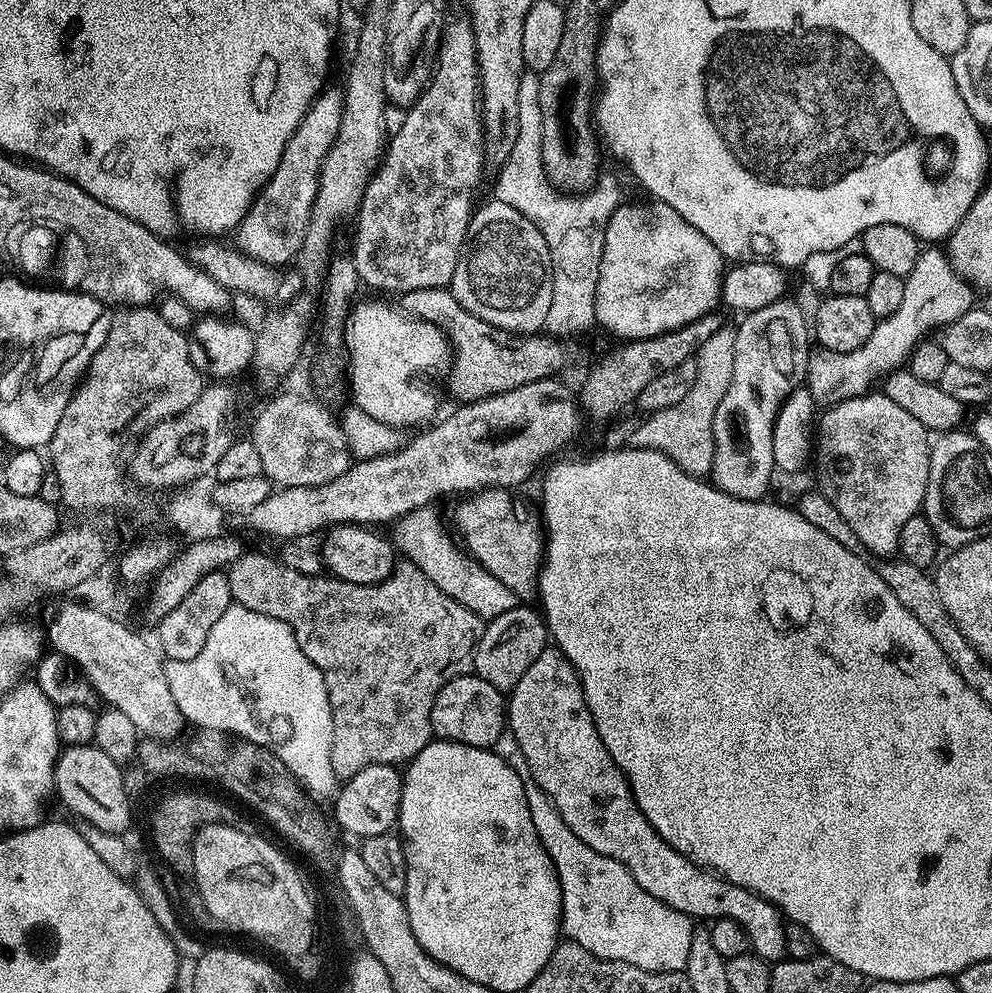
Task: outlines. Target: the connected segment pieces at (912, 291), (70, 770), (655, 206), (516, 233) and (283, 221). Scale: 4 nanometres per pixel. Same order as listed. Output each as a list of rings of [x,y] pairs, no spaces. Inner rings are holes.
[[[928,246],[914,262],[914,270],[904,277],[902,303],[884,320],[877,320],[870,338],[849,352],[831,352],[817,347],[808,360],[806,389],[817,405],[831,406],[846,398],[863,396],[875,382],[883,381],[896,368],[907,365],[908,355],[929,334],[947,328],[974,307],[974,289],[961,278],[948,261],[943,247]],[[872,384],[872,385],[871,385]]]
[[[83,744],[73,748],[65,747],[56,759],[55,795],[60,795],[60,800],[76,816],[81,816],[84,824],[92,824],[103,832],[127,833],[127,828],[132,824],[132,808],[129,796],[123,786],[124,772],[121,765],[110,762],[102,750],[98,750],[92,744]]]
[[[624,202],[614,210],[606,226],[606,242],[602,246],[602,262],[598,270],[594,302],[596,324],[621,336],[620,340],[624,342],[654,338],[664,332],[677,331],[687,323],[702,318],[721,303],[720,284],[724,280],[726,261],[714,242],[694,230],[694,226],[690,226],[690,222],[686,222],[686,218],[678,214],[678,210],[659,202],[647,203]]]
[[[492,198],[489,204],[481,208],[479,205],[468,223],[464,245],[454,266],[450,285],[454,298],[458,298],[458,302],[470,310],[470,314],[482,318],[482,322],[490,322],[495,328],[517,334],[536,334],[544,328],[553,290],[550,250],[538,226],[534,226],[534,222],[530,222],[530,218],[526,218],[514,206],[506,206],[506,202]]]
[[[325,87],[306,110],[302,122],[286,142],[278,166],[256,194],[238,227],[235,247],[263,264],[288,266],[301,253],[301,246],[311,222],[312,204],[319,188],[323,160],[327,156],[342,120],[344,94],[339,87]]]

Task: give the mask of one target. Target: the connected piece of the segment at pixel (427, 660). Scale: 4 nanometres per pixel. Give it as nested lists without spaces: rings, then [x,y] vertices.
[[[245,551],[242,558],[238,558],[227,569],[228,581],[230,582],[230,594],[233,601],[240,604],[246,610],[254,610],[254,614],[266,614],[270,618],[284,620],[292,628],[294,638],[298,646],[302,646],[302,654],[310,660],[322,674],[324,685],[328,691],[328,701],[332,711],[332,721],[334,722],[334,734],[332,735],[332,745],[330,746],[330,766],[334,766],[334,774],[337,781],[348,780],[358,770],[366,770],[366,766],[375,764],[403,765],[411,762],[426,745],[431,744],[434,737],[432,735],[432,723],[430,722],[430,710],[434,706],[434,698],[446,682],[450,682],[459,676],[467,676],[473,671],[473,660],[475,658],[476,644],[483,636],[485,621],[475,616],[466,606],[459,604],[454,598],[442,594],[418,566],[414,566],[406,559],[401,559],[392,568],[392,572],[386,579],[377,584],[351,584],[345,580],[337,580],[328,574],[311,576],[310,574],[300,574],[297,570],[290,570],[289,566],[283,564],[280,558],[271,560],[268,556],[263,556],[260,552]]]

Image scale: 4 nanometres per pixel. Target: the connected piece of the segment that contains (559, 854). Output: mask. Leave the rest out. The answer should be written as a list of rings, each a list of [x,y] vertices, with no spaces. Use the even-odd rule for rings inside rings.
[[[524,770],[520,777],[530,806],[530,818],[534,818],[534,830],[552,860],[560,883],[563,935],[603,960],[617,960],[651,972],[684,972],[694,931],[693,917],[666,906],[666,902],[658,902],[654,894],[646,894],[646,890],[634,882],[626,866],[614,858],[606,858],[606,854],[598,854],[598,850],[590,850],[590,846],[562,822],[558,810],[531,774]]]

